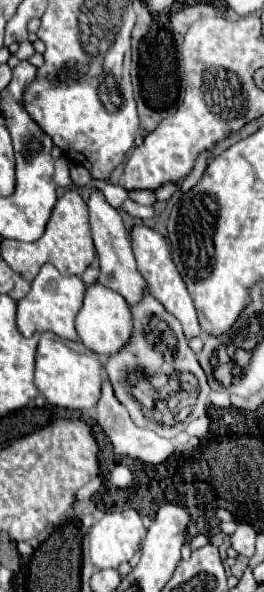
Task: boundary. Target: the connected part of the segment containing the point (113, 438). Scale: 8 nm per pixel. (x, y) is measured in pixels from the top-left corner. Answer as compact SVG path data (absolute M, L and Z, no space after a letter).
M103 375L103 391L101 391L101 399L99 399L97 409L95 409L95 419L101 425L101 429L105 431L105 435L109 437L109 441L113 445L113 451L117 455L129 455L133 459L157 465L157 463L163 463L165 459L169 459L175 453L175 447L169 439L163 439L163 437L159 437L157 433L153 433L149 429L141 429L131 421L131 417L127 413L127 407L115 397L113 385L109 383L107 375Z

